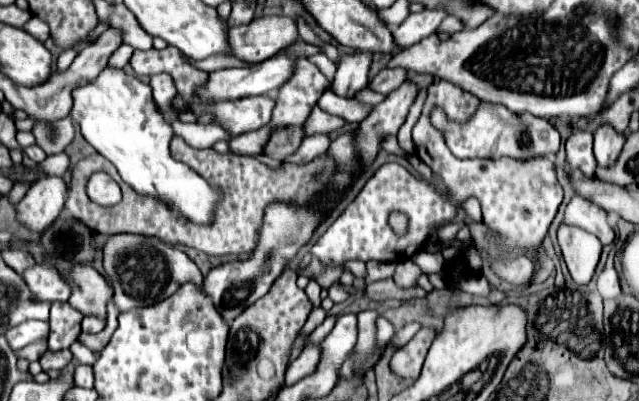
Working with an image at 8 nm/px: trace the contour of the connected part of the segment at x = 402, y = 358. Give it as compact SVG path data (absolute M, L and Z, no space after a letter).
M421 328L403 348L399 348L393 358L391 358L391 370L399 376L399 378L411 378L417 380L427 348L431 346L431 342L435 340L435 330L433 328Z

